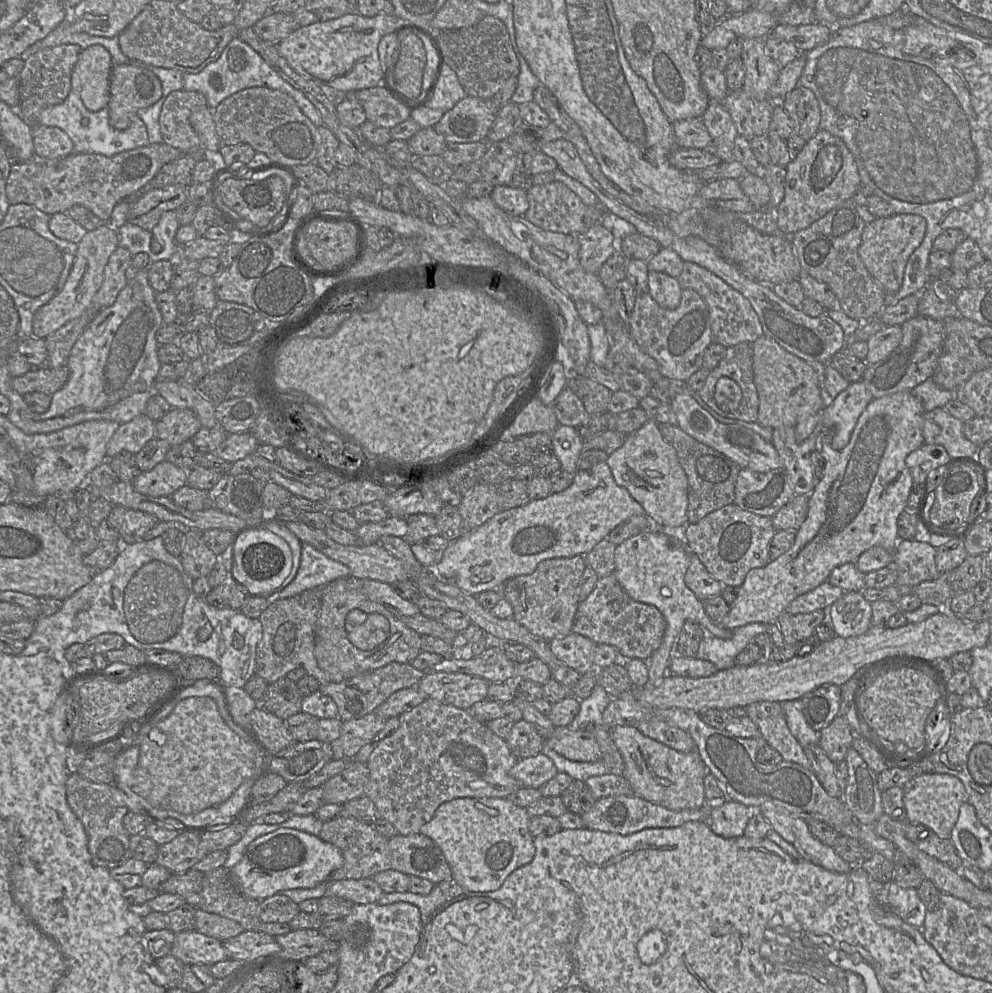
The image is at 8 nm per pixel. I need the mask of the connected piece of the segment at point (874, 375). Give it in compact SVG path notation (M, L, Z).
M916 315L901 325L900 344L882 361L868 365L861 381L873 398L881 398L898 392L911 391L931 378L942 353L945 337L944 321Z

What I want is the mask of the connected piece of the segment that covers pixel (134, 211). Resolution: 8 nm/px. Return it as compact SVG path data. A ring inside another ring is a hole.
M166 185L152 189L137 199L126 198L131 202L127 222L151 231L164 212L175 210L187 201L187 187Z

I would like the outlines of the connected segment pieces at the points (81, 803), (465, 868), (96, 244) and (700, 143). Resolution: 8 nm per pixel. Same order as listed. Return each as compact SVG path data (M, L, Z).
M71 773L66 781L66 798L71 810L84 826L93 865L110 872L132 857L131 835L123 825L123 818L128 812L124 792L115 784L95 783L78 773Z
M455 798L442 803L432 819L421 827L420 833L440 847L451 869L452 879L466 892L491 892L498 890L514 870L533 860L535 845L529 831L530 819L525 808L514 805L507 798Z
M104 223L94 230L87 231L78 243L72 268L61 292L36 311L32 323L34 337L46 338L91 307L94 296L104 279L104 268L110 255L118 246L118 231L110 227L108 223Z
M688 118L672 122L677 147L711 150L712 138L702 118Z

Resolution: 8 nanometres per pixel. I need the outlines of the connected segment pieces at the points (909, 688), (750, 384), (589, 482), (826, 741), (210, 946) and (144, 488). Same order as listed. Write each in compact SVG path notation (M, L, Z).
M904 667L882 673L868 685L858 698L858 710L861 719L878 735L879 738L902 742L909 749L908 753L918 753L924 744L924 726L927 717L939 702L939 686L933 673L924 667Z
M741 342L728 347L724 357L718 365L709 372L703 387L697 393L708 406L723 417L738 419L744 422L757 422L759 399L754 384L752 343Z
M580 459L570 487L546 498L531 500L525 505L501 511L476 529L449 542L441 560L435 565L435 573L439 578L476 596L483 591L497 589L509 578L533 573L543 560L585 556L620 523L632 516L644 515L647 515L644 508L625 488L615 482L607 462L592 460L586 463L586 460Z
M839 715L819 731L819 745L834 763L845 759L853 738L854 732L848 721L845 717Z
M196 930L176 933L170 955L184 965L212 966L227 959L223 942Z
M166 460L153 469L140 472L133 480L135 491L152 497L170 497L187 484L188 471Z

